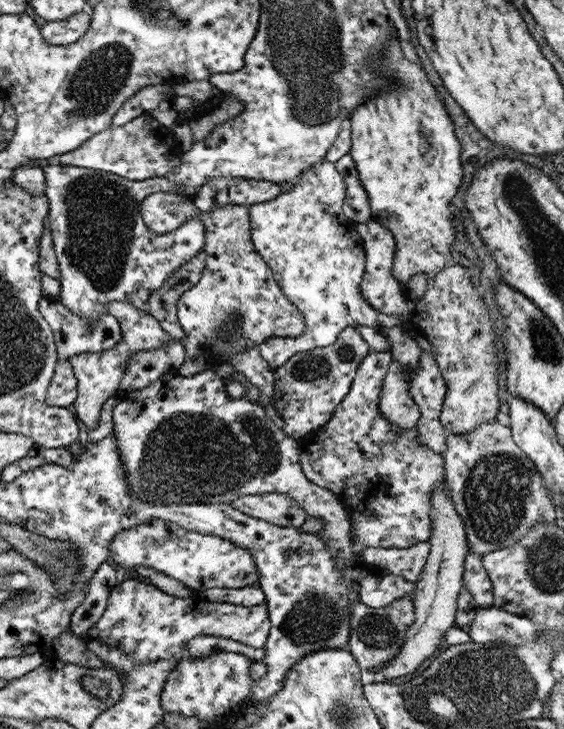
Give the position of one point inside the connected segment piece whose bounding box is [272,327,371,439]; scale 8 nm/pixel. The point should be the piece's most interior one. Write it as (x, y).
(308, 387)

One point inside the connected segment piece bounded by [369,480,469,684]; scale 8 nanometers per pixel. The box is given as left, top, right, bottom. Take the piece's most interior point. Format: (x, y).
(435, 595)

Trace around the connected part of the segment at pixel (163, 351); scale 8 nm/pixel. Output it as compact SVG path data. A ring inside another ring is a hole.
M175 341L168 346L163 346L156 350L140 350L135 352L135 354L129 358L127 370L123 372L119 386L120 392L121 390L129 392L138 390L139 388L146 388L150 386L152 382L156 382L163 374L169 371L176 371L185 360L185 350L182 341Z

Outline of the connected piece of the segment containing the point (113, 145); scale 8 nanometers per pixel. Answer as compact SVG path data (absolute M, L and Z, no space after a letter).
M144 113L122 126L110 127L95 134L80 148L62 155L61 163L141 181L169 176L174 168L180 166L183 153L171 127L164 126L149 113Z

